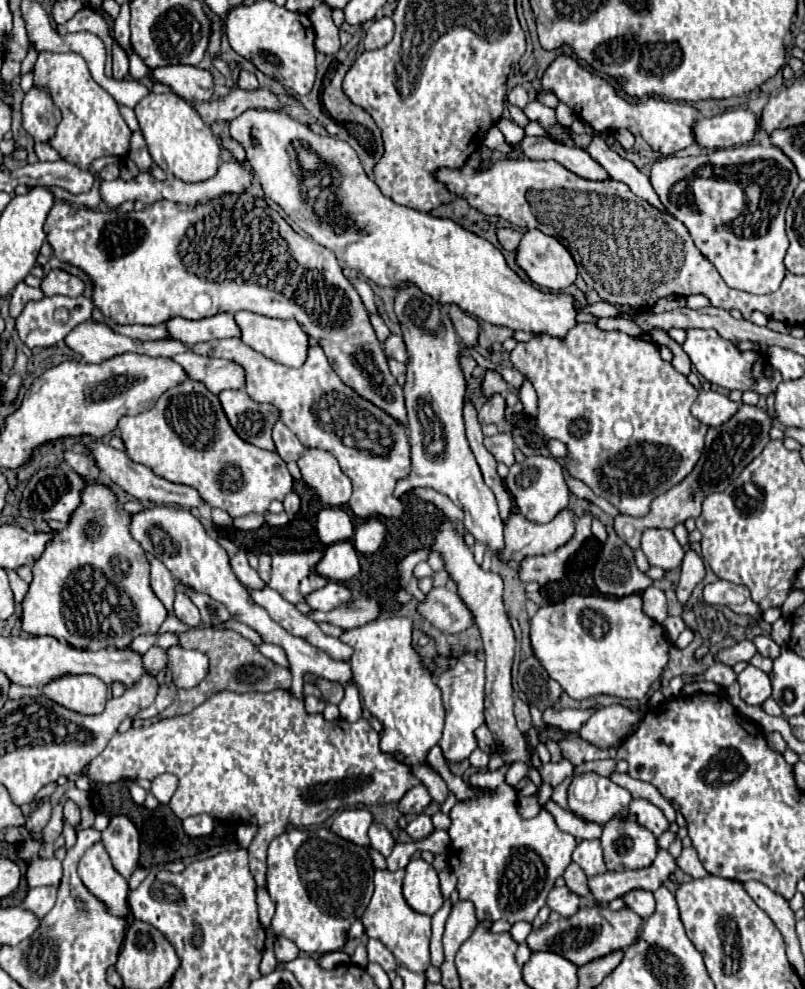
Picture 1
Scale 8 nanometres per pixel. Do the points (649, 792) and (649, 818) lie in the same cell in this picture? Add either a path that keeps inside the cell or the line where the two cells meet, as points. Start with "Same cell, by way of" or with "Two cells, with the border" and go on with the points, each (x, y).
Two cells, with the border (633, 799), (648, 800), (648, 802), (662, 810), (670, 823)

